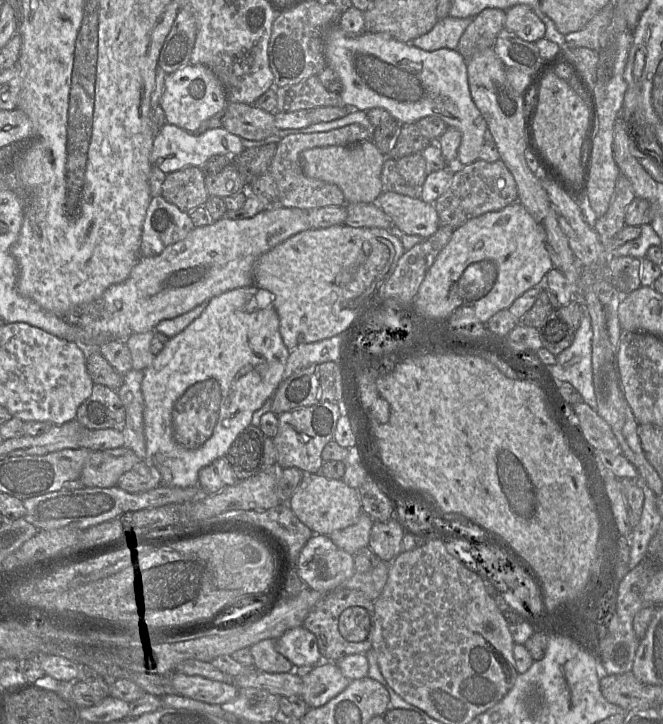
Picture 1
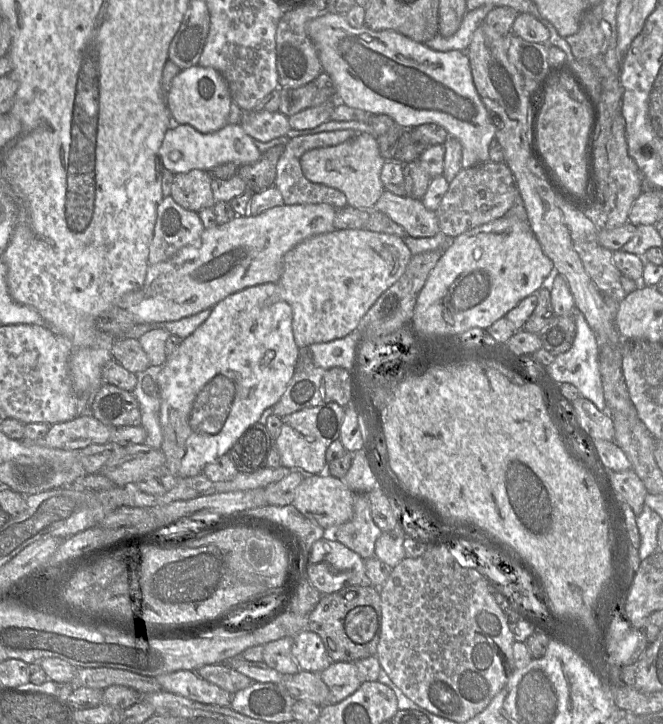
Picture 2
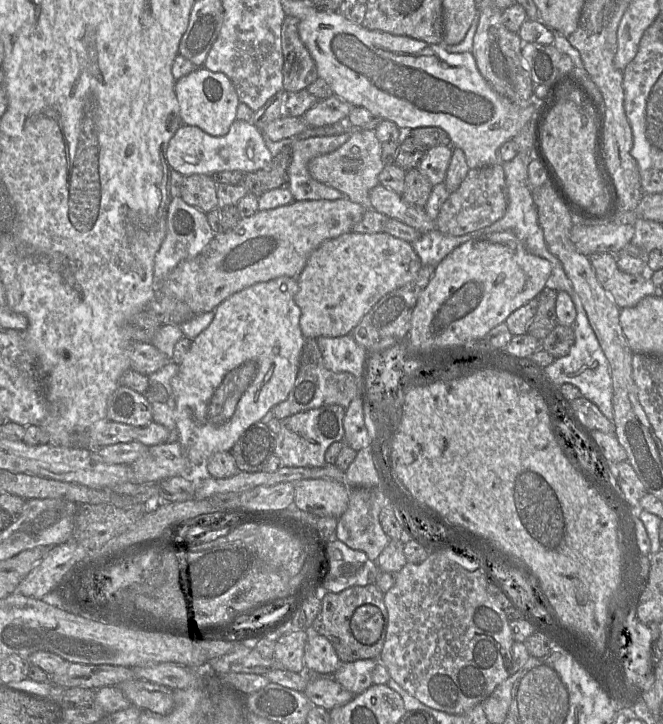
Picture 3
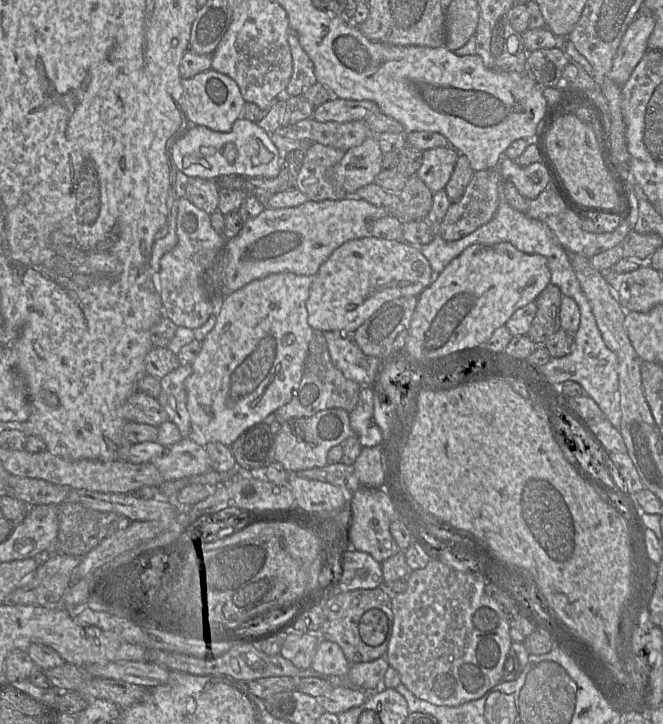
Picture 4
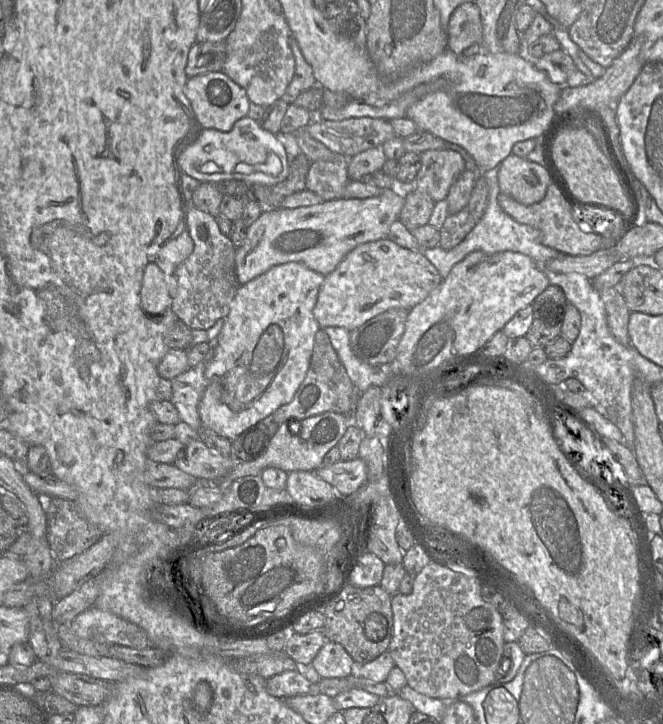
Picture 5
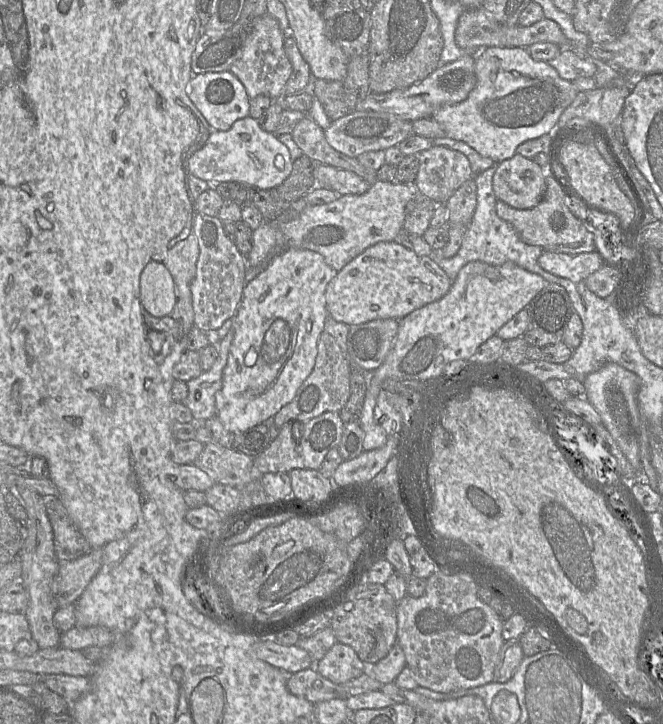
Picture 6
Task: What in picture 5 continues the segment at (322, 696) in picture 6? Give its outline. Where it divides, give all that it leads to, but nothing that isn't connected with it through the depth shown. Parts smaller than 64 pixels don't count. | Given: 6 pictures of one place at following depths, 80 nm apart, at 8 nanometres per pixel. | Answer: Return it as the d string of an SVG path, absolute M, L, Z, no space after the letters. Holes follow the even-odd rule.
M299 667L285 671L266 680L268 693L276 698L285 699L297 695L319 694L318 682L321 677L310 667Z

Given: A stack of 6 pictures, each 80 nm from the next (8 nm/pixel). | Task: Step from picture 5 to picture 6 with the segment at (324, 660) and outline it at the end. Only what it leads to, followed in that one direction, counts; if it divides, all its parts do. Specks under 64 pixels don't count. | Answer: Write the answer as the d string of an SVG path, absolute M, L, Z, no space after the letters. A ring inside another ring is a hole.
M336 642L314 668L335 684L344 684L366 671L366 665L348 645Z

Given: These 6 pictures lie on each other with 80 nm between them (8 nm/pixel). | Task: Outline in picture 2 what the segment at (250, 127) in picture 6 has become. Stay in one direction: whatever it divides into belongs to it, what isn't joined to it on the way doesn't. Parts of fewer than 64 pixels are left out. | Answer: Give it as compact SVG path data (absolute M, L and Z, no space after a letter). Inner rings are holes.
M172 124L159 148L162 166L175 175L194 169L209 171L215 166L226 163L234 163L237 166L252 164L258 161L261 155L254 139L247 135L239 124L227 124L219 131L210 134L202 134L189 125Z

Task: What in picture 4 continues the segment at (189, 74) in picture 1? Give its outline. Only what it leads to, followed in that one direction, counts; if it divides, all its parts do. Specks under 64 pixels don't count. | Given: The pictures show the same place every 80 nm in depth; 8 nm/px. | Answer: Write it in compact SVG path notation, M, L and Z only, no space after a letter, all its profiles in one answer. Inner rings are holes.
M212 69L192 78L182 79L182 108L191 124L221 133L231 131L234 122L243 118L245 105L240 89L229 76Z

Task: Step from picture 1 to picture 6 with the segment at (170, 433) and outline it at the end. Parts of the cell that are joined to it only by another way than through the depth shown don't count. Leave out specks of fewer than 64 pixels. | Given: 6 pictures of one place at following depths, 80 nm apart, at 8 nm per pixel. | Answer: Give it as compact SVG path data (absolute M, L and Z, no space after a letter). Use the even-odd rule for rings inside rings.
M289 248L277 253L267 268L245 283L242 299L233 316L234 338L223 370L222 387L216 393L216 416L232 434L241 434L274 417L288 404L312 372L318 339L328 317L325 290L338 271L312 250Z

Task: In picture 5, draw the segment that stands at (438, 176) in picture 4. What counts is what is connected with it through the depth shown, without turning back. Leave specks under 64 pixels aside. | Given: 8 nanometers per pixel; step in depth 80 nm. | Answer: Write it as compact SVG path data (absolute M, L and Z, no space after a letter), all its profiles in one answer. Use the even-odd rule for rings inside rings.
M427 150L420 154L421 169L413 188L428 195L435 203L447 198L449 189L466 169L466 162L455 150Z

